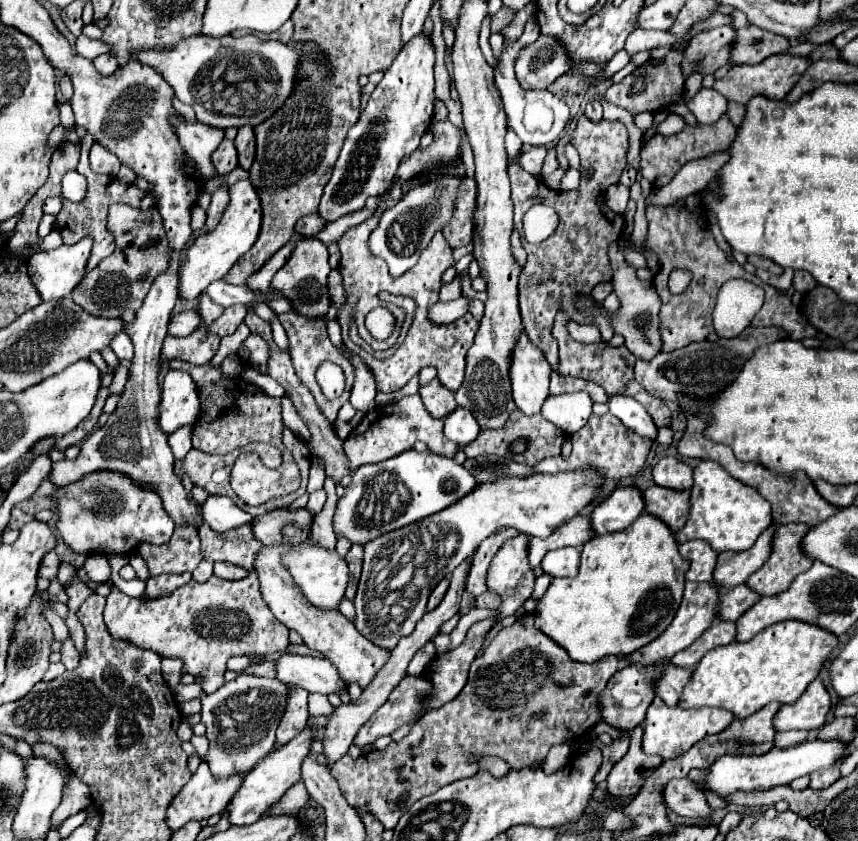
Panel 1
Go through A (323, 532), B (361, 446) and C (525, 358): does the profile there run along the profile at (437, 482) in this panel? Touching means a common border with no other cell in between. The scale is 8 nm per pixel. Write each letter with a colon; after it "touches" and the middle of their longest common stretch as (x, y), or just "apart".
A: touches (332, 519)
B: touches (383, 459)
C: apart

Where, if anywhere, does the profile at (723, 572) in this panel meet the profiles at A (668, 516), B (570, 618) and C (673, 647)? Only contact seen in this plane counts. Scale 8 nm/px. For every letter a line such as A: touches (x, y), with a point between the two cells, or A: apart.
A: apart
B: apart
C: touches (715, 586)

